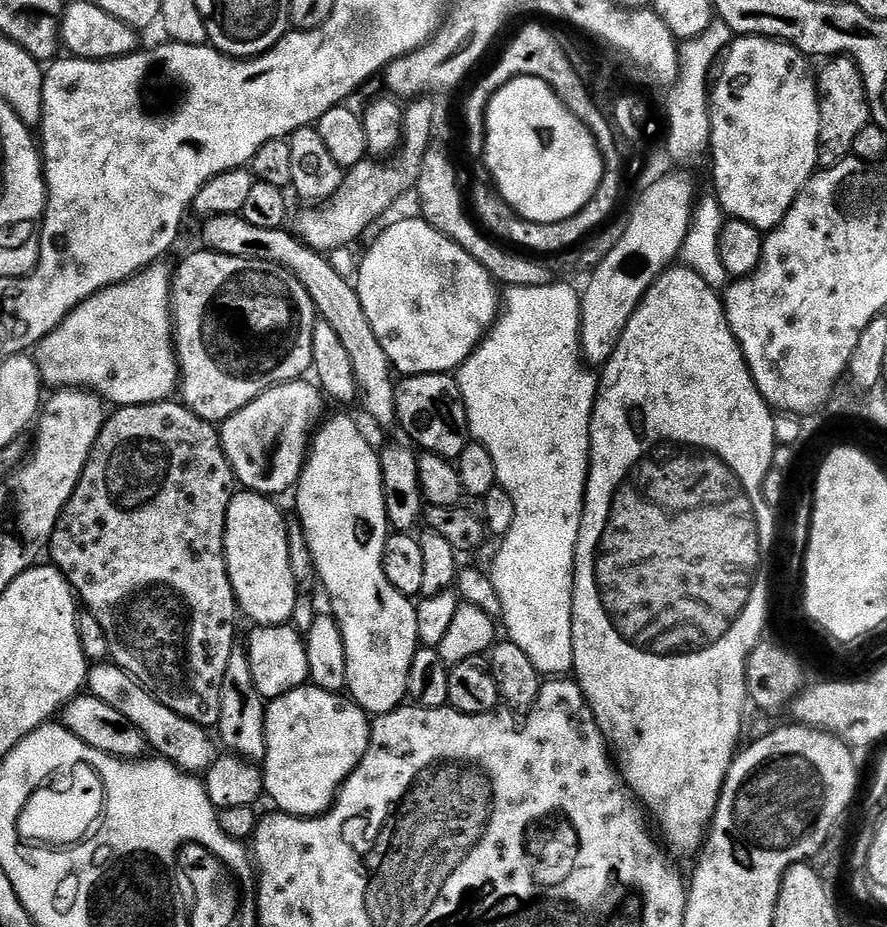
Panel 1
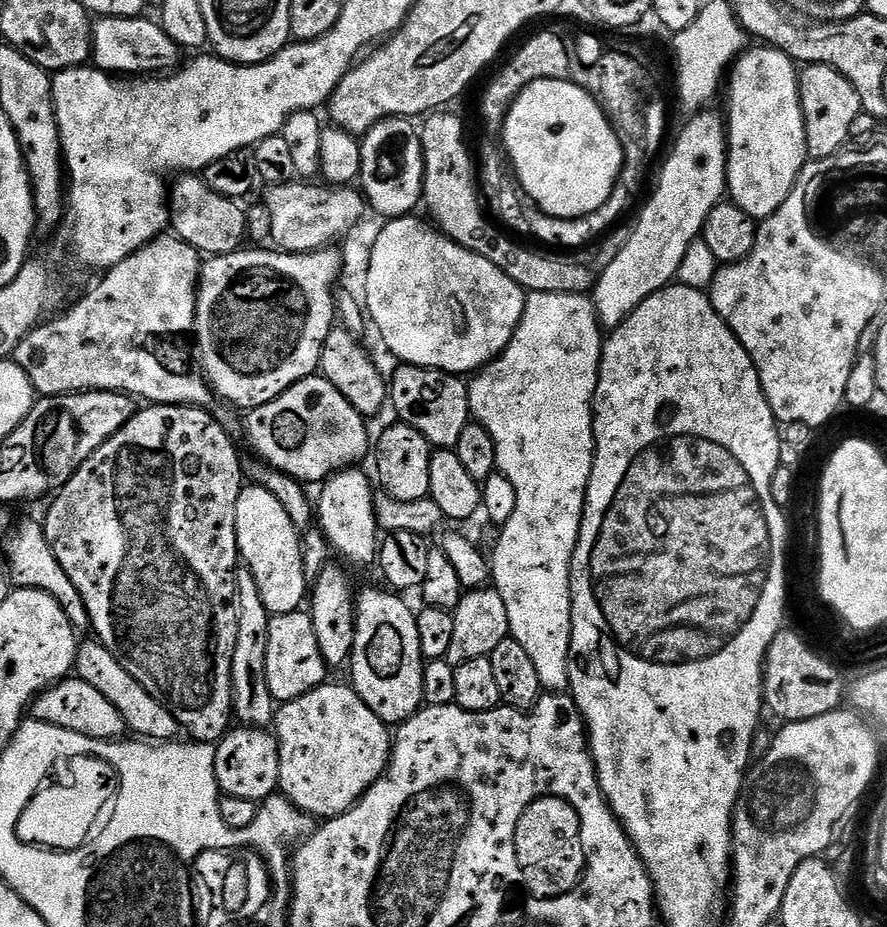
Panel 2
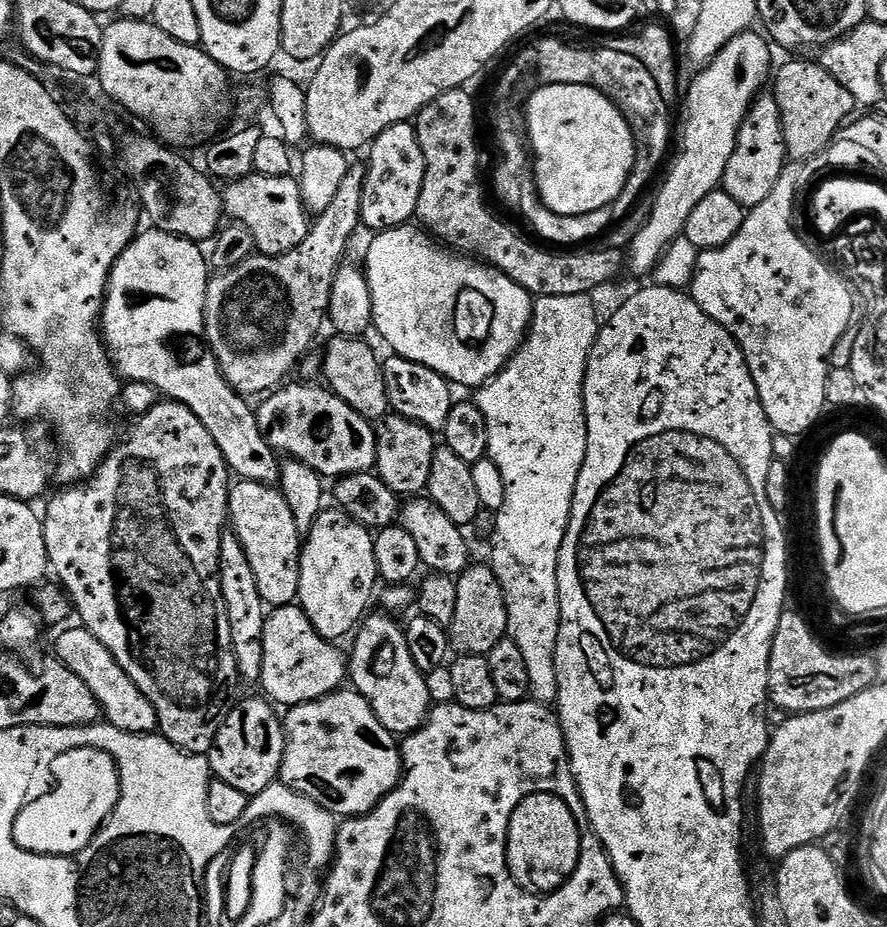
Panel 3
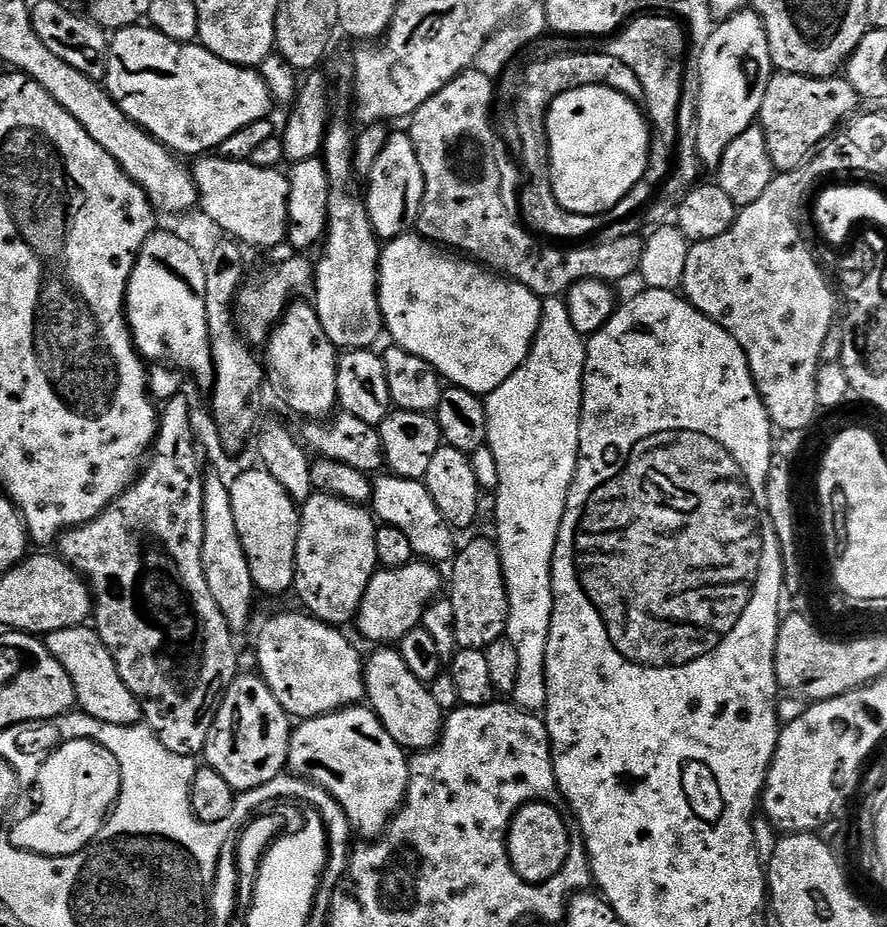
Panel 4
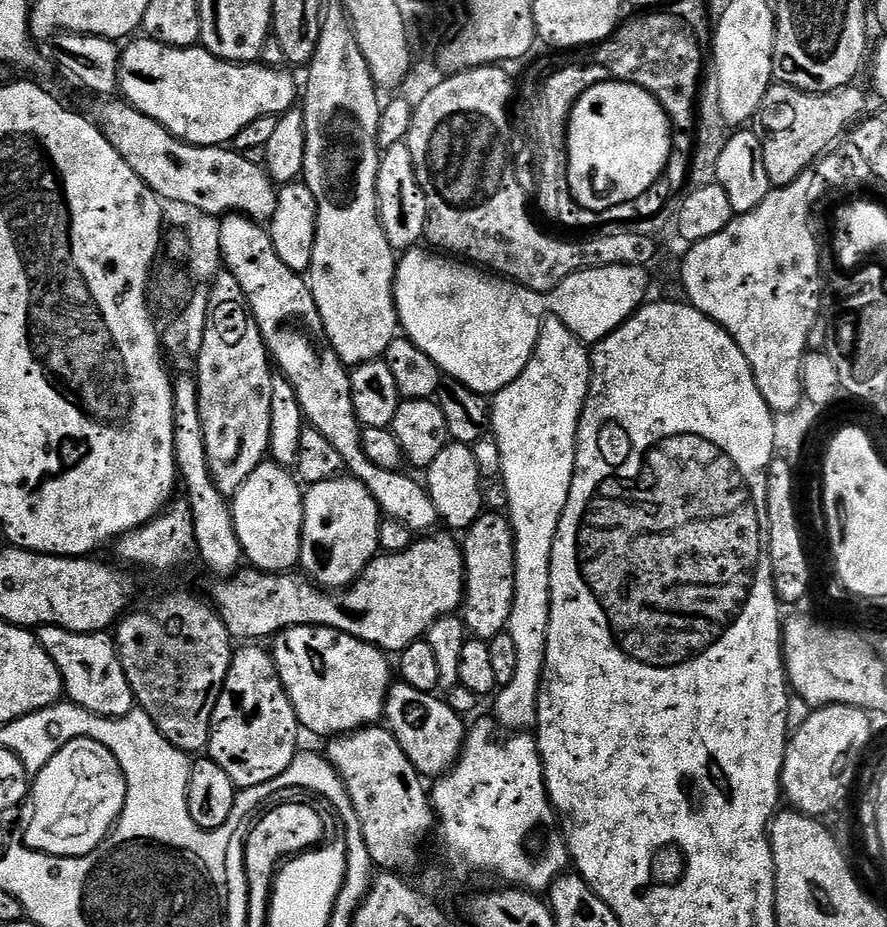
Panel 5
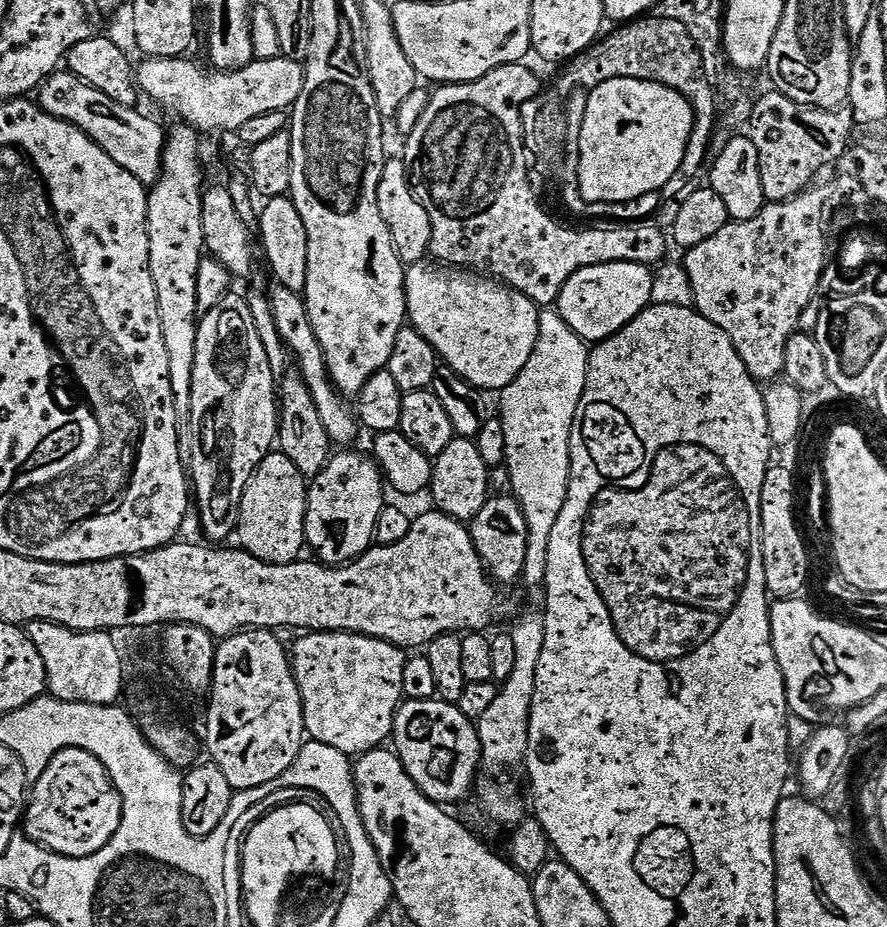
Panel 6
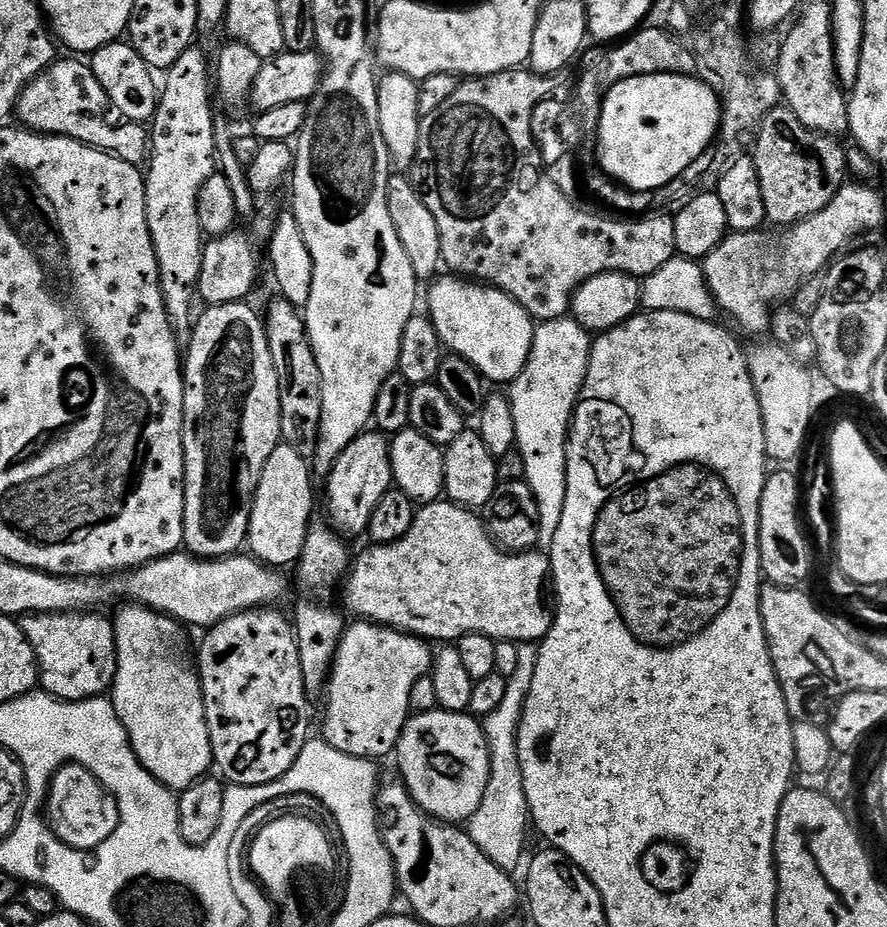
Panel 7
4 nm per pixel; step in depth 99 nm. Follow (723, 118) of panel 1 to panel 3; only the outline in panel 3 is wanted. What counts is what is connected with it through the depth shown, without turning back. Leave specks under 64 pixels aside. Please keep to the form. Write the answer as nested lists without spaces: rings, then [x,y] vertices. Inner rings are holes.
[[[764,94],[753,103],[747,118],[740,123],[734,154],[730,154],[730,162],[726,162],[723,191],[727,192],[730,198],[734,198],[734,202],[744,205],[745,209],[752,208],[758,202],[762,202],[762,198],[766,198],[770,190],[774,190],[774,182],[778,182],[785,163],[784,131],[778,102],[775,95]]]

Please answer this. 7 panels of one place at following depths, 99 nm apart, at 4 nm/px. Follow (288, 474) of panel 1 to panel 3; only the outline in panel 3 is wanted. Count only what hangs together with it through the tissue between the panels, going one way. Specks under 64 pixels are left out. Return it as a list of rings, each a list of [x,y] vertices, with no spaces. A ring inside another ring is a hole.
[[[312,382],[299,383],[289,383],[273,391],[265,399],[269,400],[255,409],[256,421],[266,443],[281,457],[304,463],[324,478],[373,471],[376,467],[376,430],[370,421],[359,416],[327,387],[315,388],[317,385]]]

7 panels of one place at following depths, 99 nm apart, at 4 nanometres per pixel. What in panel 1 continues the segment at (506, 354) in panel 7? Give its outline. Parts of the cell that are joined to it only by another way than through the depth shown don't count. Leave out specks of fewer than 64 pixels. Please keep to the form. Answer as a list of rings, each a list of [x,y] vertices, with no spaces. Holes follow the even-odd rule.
[[[423,218],[396,223],[390,230],[386,230],[376,242],[367,245],[366,251],[368,253],[365,254],[364,261],[360,264],[360,273],[357,274],[356,280],[354,276],[354,287],[358,298],[362,302],[362,310],[366,310],[366,318],[370,318],[370,326],[374,326],[374,334],[378,334],[378,342],[382,342],[382,350],[386,350],[386,358],[392,364],[393,369],[401,377],[425,376],[431,372],[448,374],[459,369],[460,365],[475,352],[481,340],[488,335],[498,318],[500,290],[493,277],[465,248],[455,244],[449,236],[444,236],[437,228],[427,224]]]

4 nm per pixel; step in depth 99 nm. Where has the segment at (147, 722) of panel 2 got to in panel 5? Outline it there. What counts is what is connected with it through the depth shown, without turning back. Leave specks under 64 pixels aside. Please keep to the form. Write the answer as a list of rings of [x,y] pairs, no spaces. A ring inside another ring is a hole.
[[[46,624],[39,629],[38,639],[46,654],[50,654],[54,666],[58,666],[64,683],[64,696],[71,703],[95,716],[124,716],[133,711],[132,687],[122,670],[116,641],[107,631],[71,632]]]

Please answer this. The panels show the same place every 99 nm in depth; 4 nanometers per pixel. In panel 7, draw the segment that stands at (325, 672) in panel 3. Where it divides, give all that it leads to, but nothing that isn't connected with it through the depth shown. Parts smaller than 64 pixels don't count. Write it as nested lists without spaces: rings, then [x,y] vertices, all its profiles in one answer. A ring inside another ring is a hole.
[[[352,622],[344,629],[336,659],[332,661],[332,674],[328,677],[324,700],[324,732],[322,738],[339,752],[365,758],[391,757],[410,715],[410,690],[418,678],[432,670],[433,649],[429,641],[409,636],[397,628],[386,628],[371,622]]]

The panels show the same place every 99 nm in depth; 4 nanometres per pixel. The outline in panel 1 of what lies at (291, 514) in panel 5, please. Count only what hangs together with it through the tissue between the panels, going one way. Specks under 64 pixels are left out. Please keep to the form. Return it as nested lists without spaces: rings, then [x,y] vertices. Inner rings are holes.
[[[240,490],[233,495],[226,510],[224,553],[228,577],[239,611],[243,615],[245,612],[256,626],[288,624],[294,614],[297,594],[287,545],[288,520],[272,504],[275,503],[259,492]]]

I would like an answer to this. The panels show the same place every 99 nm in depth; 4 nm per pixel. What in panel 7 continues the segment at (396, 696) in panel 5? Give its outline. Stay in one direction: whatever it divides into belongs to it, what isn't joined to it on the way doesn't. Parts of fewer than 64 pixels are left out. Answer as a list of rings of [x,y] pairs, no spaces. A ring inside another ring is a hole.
[[[437,710],[409,715],[408,721],[404,723],[400,741],[396,744],[395,760],[400,767],[399,779],[412,795],[413,802],[432,819],[460,826],[471,820],[478,806],[482,806],[486,782],[490,782],[490,750],[483,723],[468,712]]]

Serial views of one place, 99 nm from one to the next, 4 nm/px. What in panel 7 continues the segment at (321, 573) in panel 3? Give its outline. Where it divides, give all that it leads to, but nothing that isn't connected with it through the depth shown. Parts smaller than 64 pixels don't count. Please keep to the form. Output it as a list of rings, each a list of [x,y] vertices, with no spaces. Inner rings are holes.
[[[365,430],[360,433],[358,438],[354,438],[354,442],[350,442],[350,446],[346,446],[346,450],[342,450],[342,454],[332,464],[331,471],[326,474],[326,480],[328,480],[328,485],[324,488],[324,504],[328,507],[326,520],[332,529],[339,532],[341,536],[345,538],[351,538],[351,536],[363,537],[370,526],[374,506],[378,506],[378,502],[382,502],[385,494],[393,491],[391,449],[392,445],[385,433],[379,430]]]

